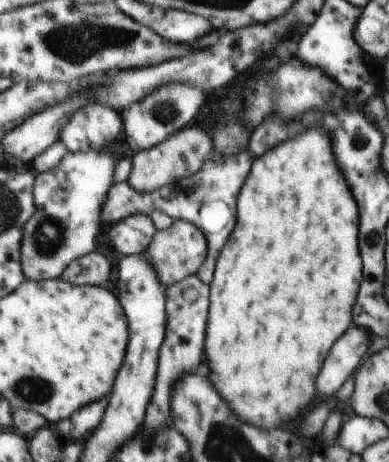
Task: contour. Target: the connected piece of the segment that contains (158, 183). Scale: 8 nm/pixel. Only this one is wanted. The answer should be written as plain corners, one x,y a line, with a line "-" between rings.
188,126
163,141
153,149
136,153
132,158
133,168
127,181
129,186
140,193
152,193
162,186
172,185
184,178
193,176
201,170
208,158
211,158
213,143
206,130
201,126

